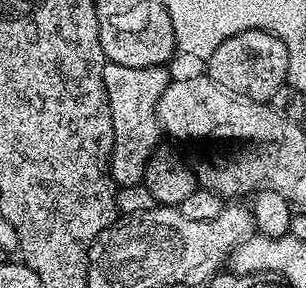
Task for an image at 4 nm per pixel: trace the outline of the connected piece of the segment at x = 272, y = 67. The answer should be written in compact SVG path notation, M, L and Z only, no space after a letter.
M240 31L240 35L224 39L224 43L212 51L205 65L210 80L227 93L233 93L247 101L266 103L272 95L276 95L276 87L287 84L288 47L284 47L284 43L280 43L280 39L268 31Z

